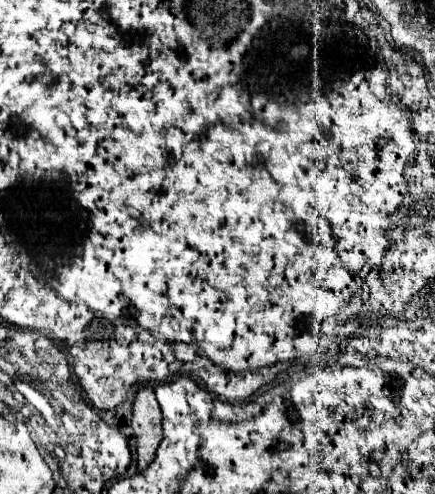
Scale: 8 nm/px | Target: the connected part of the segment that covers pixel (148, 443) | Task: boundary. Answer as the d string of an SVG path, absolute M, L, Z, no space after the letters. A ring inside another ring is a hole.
M142 387L132 407L132 429L136 435L138 471L144 471L154 459L156 447L162 441L162 411L154 397L154 389Z

